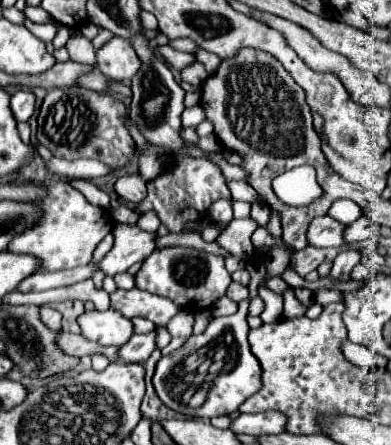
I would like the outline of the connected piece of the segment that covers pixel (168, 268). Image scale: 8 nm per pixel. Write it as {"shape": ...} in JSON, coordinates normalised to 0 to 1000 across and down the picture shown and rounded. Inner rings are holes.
{"shape":[[[478,555],[402,560],[361,591],[361,604],[345,613],[345,645],[407,667],[427,667],[448,685],[483,699],[535,694],[560,667],[575,663],[586,636],[591,618],[581,613],[565,573]]]}

